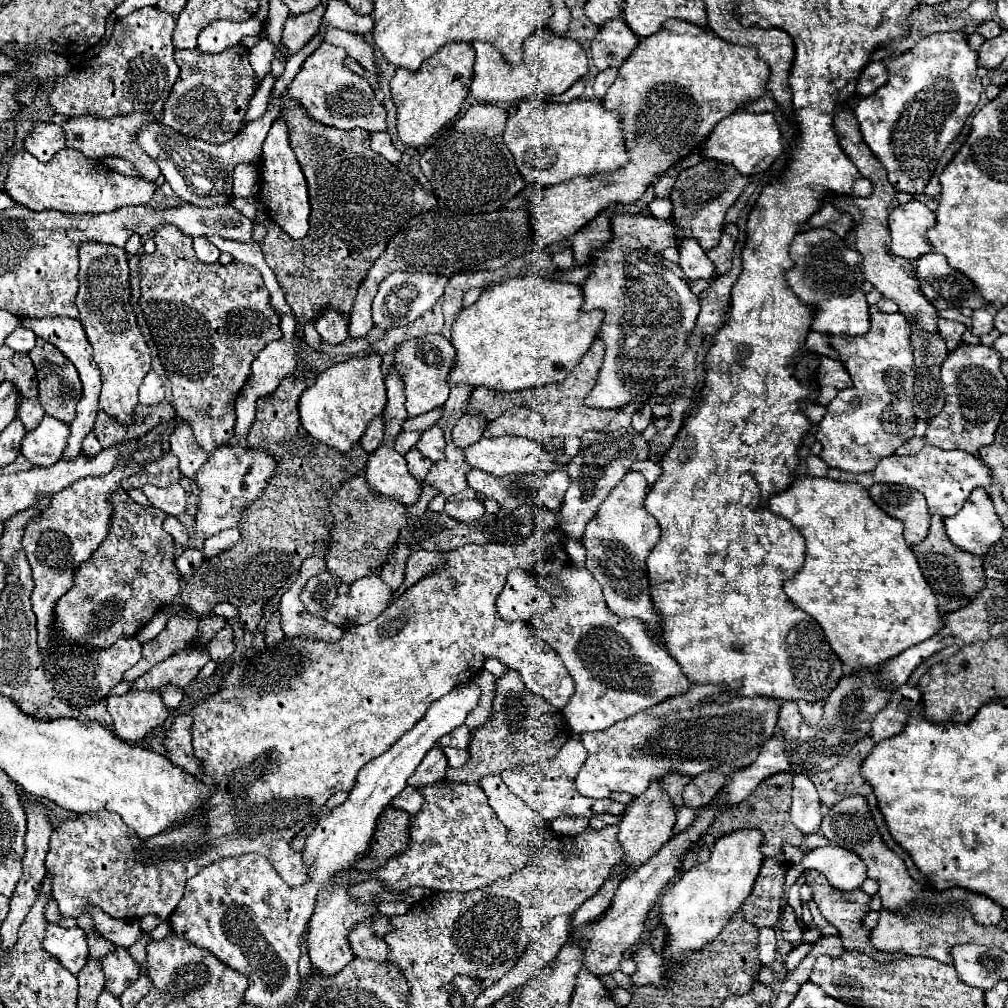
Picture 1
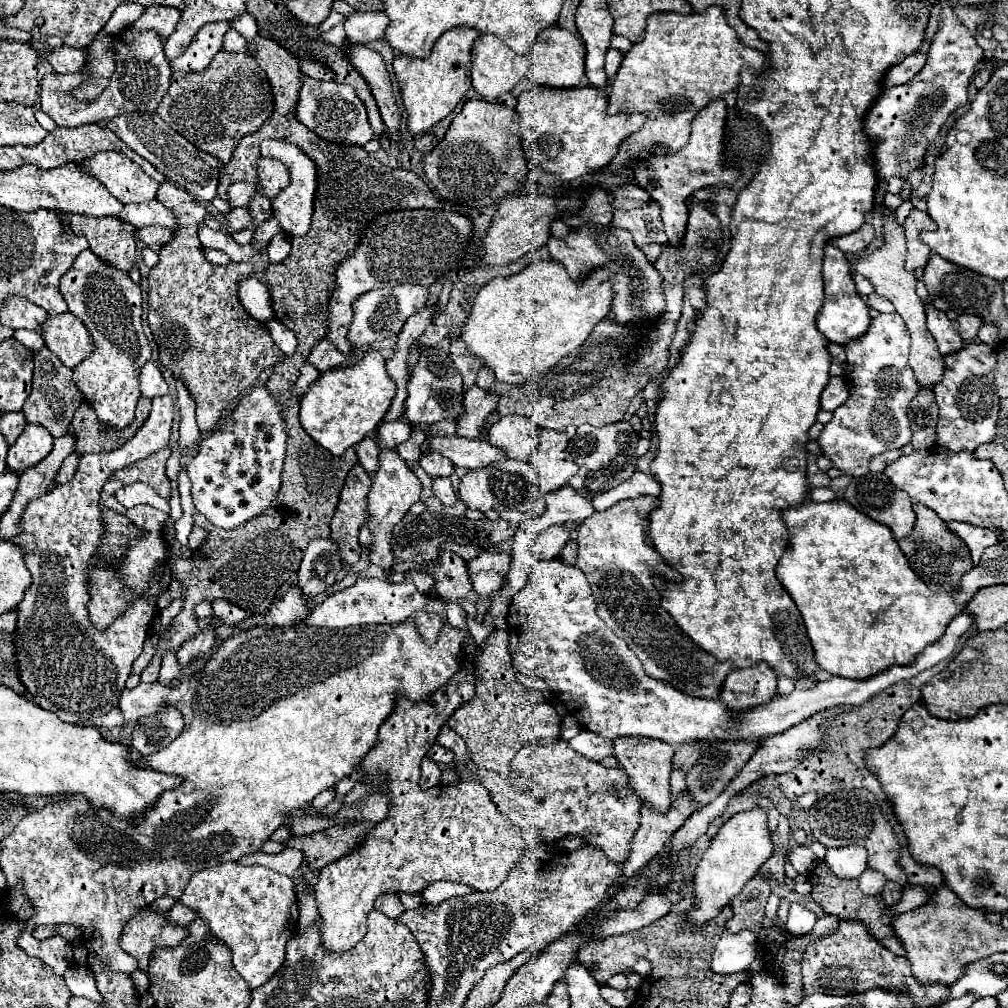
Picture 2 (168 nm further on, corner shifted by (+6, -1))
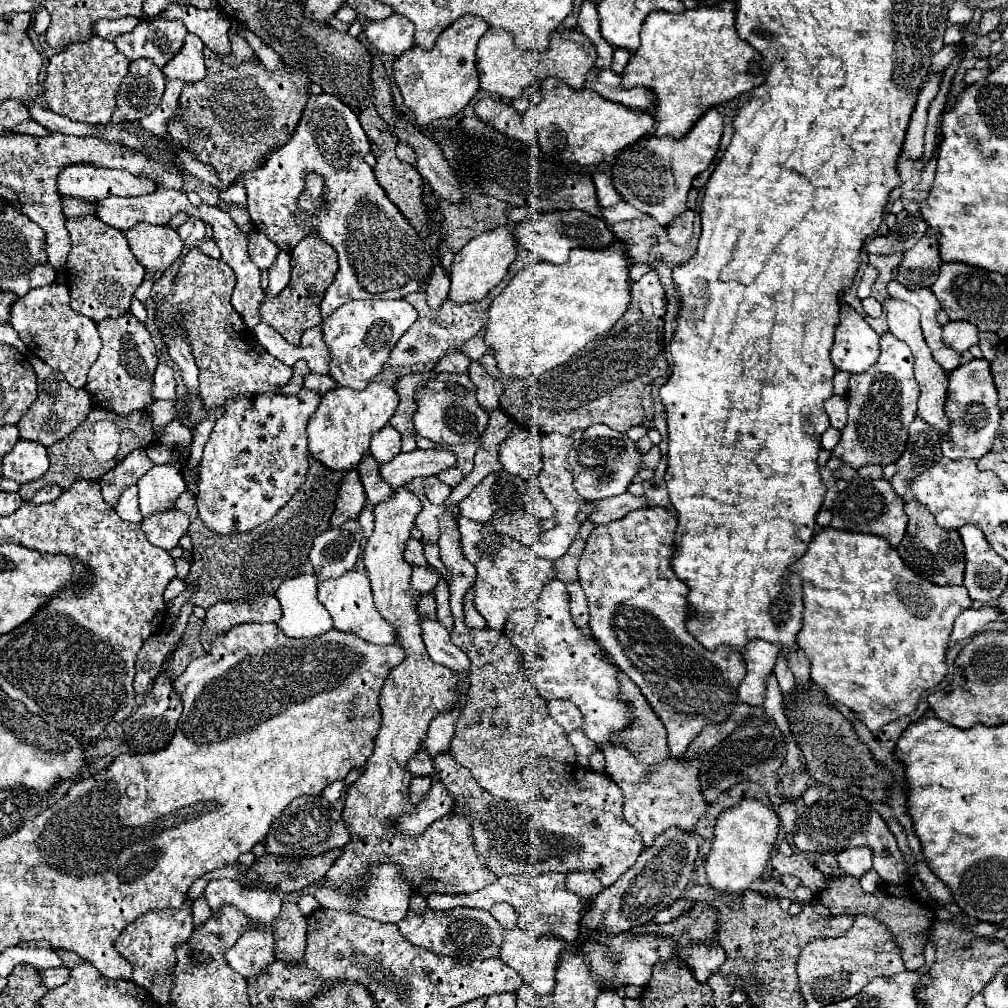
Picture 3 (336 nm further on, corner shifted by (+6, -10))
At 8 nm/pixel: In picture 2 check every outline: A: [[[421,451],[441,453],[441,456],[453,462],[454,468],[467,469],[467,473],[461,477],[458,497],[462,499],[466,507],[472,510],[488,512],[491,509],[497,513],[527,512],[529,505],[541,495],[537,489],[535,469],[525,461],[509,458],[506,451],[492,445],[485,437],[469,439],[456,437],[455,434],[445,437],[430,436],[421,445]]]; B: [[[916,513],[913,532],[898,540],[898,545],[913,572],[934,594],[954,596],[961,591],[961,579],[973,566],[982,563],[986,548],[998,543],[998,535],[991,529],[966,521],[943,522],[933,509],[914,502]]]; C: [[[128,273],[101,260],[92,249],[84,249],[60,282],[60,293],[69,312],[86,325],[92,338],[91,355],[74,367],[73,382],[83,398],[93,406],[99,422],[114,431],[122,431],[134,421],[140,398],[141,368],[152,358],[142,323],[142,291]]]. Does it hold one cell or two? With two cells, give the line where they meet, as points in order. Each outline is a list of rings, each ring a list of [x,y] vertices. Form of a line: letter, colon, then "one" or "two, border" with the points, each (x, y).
A: two, border (510, 458), (495, 460), (481, 468), (467, 470)
B: two, border (946, 522), (946, 526), (968, 549), (970, 559), (974, 565)
C: one

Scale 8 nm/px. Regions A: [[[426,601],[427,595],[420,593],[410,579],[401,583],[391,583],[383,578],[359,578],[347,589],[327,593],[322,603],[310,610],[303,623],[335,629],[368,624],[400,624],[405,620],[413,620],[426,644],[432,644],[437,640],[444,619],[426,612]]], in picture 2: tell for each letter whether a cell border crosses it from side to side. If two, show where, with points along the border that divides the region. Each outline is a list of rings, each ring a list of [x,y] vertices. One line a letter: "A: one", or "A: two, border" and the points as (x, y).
A: one

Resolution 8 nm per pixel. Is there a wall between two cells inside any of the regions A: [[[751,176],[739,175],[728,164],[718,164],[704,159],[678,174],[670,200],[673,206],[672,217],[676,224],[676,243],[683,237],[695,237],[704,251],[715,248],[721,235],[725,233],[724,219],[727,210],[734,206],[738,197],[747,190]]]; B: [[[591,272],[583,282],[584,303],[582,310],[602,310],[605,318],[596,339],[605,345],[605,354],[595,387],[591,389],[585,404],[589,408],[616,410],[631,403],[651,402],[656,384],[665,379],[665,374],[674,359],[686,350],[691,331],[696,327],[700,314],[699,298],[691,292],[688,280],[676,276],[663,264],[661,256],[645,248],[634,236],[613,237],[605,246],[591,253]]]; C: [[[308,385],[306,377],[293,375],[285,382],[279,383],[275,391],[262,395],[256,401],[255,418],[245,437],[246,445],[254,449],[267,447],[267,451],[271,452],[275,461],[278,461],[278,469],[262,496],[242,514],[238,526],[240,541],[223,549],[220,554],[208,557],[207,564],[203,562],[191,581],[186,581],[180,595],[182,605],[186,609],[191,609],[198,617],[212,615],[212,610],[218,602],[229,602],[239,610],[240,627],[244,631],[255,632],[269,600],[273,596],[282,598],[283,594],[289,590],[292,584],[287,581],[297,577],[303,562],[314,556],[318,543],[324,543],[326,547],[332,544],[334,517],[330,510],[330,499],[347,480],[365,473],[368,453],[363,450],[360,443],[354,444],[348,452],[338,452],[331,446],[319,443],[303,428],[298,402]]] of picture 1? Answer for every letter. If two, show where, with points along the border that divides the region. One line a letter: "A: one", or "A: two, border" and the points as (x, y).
A: one
B: one
C: one

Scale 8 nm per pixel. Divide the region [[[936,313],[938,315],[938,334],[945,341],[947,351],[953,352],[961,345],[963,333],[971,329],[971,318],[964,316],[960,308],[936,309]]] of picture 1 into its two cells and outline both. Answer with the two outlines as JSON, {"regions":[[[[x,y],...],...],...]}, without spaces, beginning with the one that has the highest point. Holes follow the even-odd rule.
{"regions":[[[[949,308],[945,310],[936,309],[936,313],[939,318],[942,317],[946,320],[949,319],[951,321],[961,322],[961,324],[966,325],[965,327],[968,328],[968,330],[971,329],[971,318],[964,316],[960,308]]],[[[938,317],[938,334],[942,336],[943,341],[947,345],[947,351],[953,352],[961,345],[961,337],[963,333],[968,329],[965,324],[961,322],[951,321],[949,319],[943,319]]]]}

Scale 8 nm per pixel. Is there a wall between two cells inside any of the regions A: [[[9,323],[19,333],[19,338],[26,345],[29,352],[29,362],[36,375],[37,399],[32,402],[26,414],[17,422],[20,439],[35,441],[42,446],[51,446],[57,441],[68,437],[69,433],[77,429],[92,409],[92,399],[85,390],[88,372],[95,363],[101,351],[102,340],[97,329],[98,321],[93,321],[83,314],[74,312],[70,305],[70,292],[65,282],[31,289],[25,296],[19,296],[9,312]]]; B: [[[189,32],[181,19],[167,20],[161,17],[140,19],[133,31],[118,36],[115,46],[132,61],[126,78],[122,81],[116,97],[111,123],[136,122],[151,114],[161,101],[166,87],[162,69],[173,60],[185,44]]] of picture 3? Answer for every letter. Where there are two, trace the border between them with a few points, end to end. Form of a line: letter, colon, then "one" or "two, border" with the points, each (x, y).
A: two, border (29, 354), (36, 355), (51, 367), (57, 369), (73, 387), (84, 389)
B: two, border (132, 61), (139, 58), (147, 58), (161, 69)

